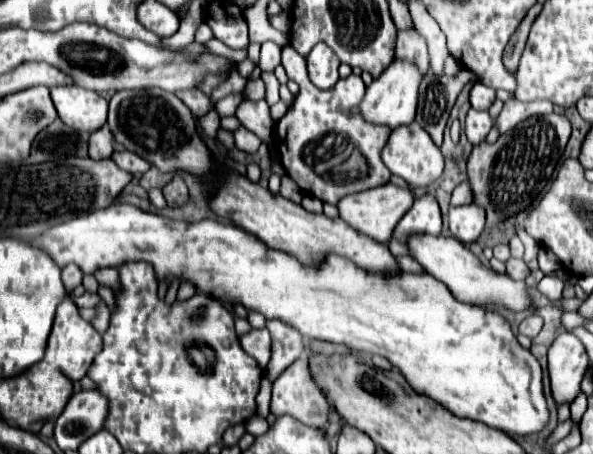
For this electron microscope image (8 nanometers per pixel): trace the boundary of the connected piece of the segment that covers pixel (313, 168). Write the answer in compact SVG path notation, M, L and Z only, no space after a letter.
M290 45L282 49L282 67L290 81L300 85L300 95L288 113L276 123L274 145L280 153L284 171L296 181L304 195L314 195L324 203L336 205L338 199L366 191L390 181L390 173L380 159L380 153L388 141L390 129L384 125L370 125L364 119L350 119L340 109L354 109L364 97L364 81L360 75L348 75L340 79L332 89L322 91L306 77L304 57Z

